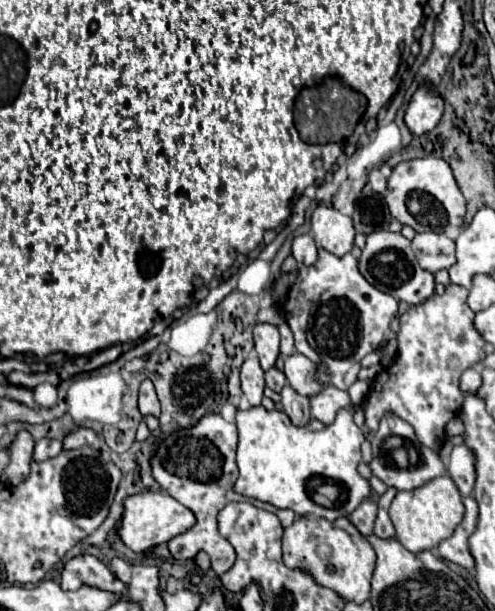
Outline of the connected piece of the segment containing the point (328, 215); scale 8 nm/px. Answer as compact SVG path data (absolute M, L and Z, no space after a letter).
M318 205L312 213L312 231L316 247L322 247L338 257L346 255L354 247L352 219L336 209Z

